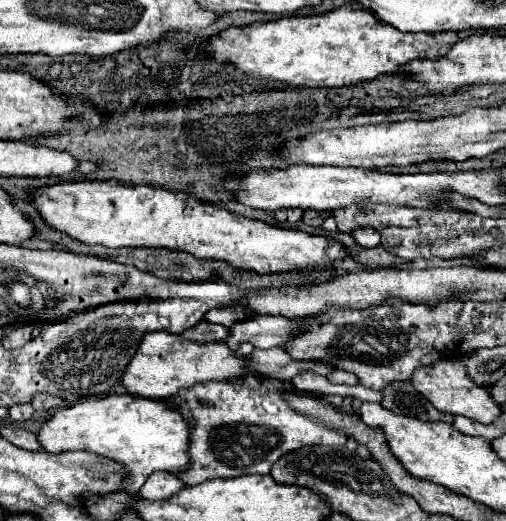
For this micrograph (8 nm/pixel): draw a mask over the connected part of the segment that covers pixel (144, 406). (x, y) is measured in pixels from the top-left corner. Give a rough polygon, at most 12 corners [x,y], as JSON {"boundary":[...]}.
{"boundary":[[82,400],[38,432],[46,452],[88,450],[138,494],[188,464],[186,420],[162,400]]}

